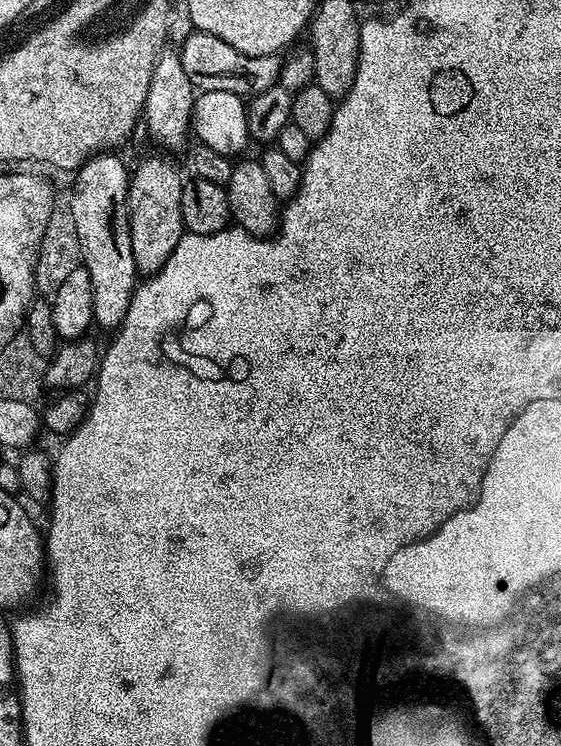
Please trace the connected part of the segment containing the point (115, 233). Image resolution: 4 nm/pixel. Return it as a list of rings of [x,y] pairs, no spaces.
[[[116,154],[92,156],[74,173],[76,185],[72,188],[70,211],[74,218],[74,230],[78,234],[78,246],[82,266],[90,274],[94,290],[94,320],[97,325],[115,330],[126,318],[126,310],[136,293],[138,273],[134,262],[134,250],[130,246],[130,222],[128,221],[128,181],[130,168],[127,168]]]

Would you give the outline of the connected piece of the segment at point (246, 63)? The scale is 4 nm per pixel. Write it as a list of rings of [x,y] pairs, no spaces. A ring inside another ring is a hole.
[[[193,30],[189,37],[179,45],[178,51],[187,77],[190,78],[193,87],[200,92],[226,90],[230,94],[251,98],[270,90],[278,84],[280,79],[282,60],[279,55],[242,54],[242,50],[234,50],[230,42],[222,42],[222,38],[209,32]]]

